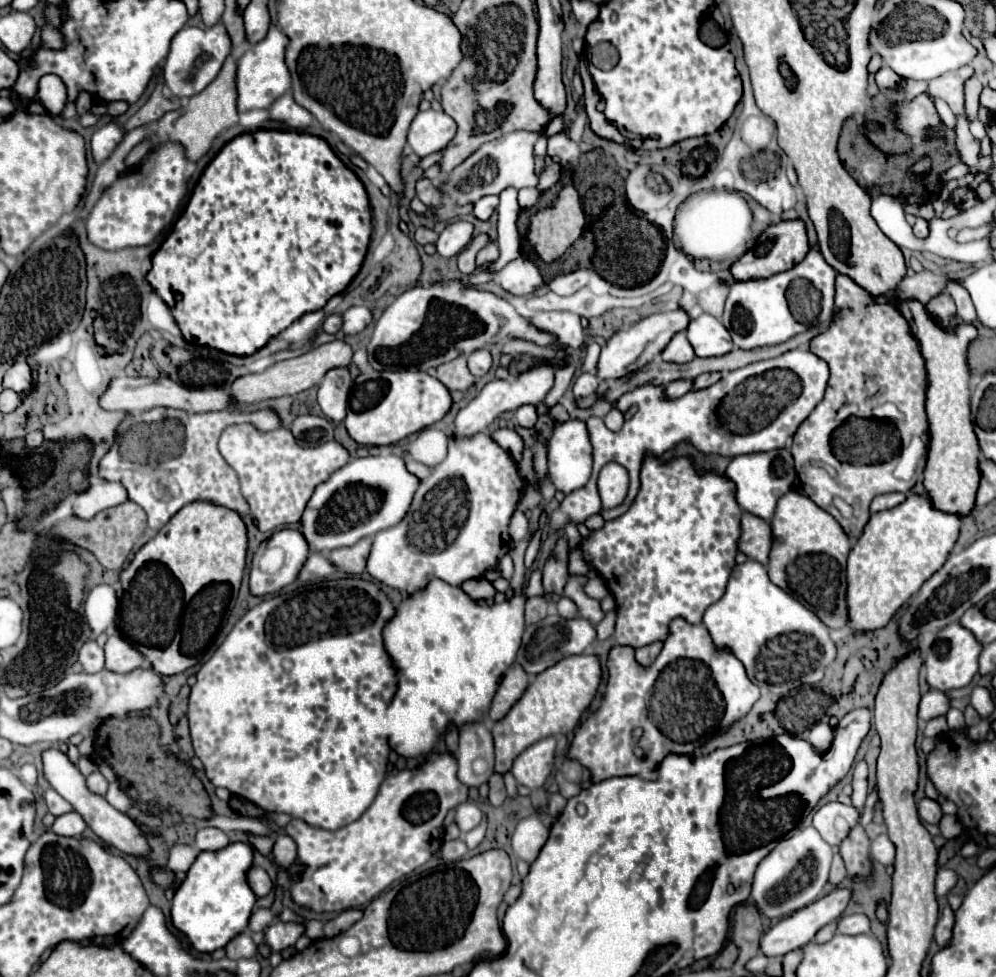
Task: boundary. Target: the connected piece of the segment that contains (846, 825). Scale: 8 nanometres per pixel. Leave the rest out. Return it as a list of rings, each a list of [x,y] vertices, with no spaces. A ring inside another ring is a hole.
[[[831,801],[823,805],[815,817],[813,827],[821,833],[821,837],[829,845],[839,845],[847,831],[851,831],[859,821],[859,811],[853,805],[843,805],[839,801]]]

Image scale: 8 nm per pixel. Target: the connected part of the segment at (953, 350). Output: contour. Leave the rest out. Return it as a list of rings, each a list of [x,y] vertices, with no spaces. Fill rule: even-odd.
[[[901,301],[899,311],[911,323],[911,331],[921,343],[921,351],[927,367],[927,417],[931,429],[927,465],[925,465],[925,491],[935,509],[967,517],[975,507],[975,493],[979,487],[979,443],[973,433],[969,413],[969,369],[967,369],[967,345],[977,337],[973,325],[959,325],[957,331],[939,329],[931,317],[927,317],[923,303]]]

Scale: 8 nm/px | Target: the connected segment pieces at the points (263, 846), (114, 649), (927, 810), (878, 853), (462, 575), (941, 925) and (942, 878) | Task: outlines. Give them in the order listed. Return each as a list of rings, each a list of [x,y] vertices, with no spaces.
[[[249,835],[249,841],[253,843],[255,849],[259,849],[263,855],[271,855],[273,839],[271,837],[259,837],[259,835]]]
[[[119,633],[111,635],[105,643],[105,667],[115,673],[129,673],[137,667],[147,667],[147,659]]]
[[[921,799],[917,803],[917,811],[919,811],[919,817],[927,823],[939,823],[939,819],[943,817],[939,803],[931,801],[931,799]]]
[[[879,835],[873,839],[871,845],[871,857],[883,865],[893,865],[895,863],[895,845],[889,841],[887,835]]]
[[[449,433],[449,453],[439,465],[423,465],[419,461],[413,461],[407,453],[403,455],[403,459],[407,471],[413,473],[421,485],[415,491],[413,503],[403,521],[395,527],[379,531],[373,537],[373,547],[367,559],[367,573],[389,587],[413,593],[421,589],[429,581],[429,577],[439,577],[449,585],[461,585],[467,579],[483,577],[485,569],[497,567],[499,559],[509,551],[511,541],[507,525],[523,491],[523,483],[511,455],[503,451],[489,433],[475,433],[471,437]]]
[[[945,907],[939,923],[937,923],[937,929],[935,929],[935,941],[937,945],[943,949],[949,945],[951,937],[953,937],[953,923],[955,923],[955,915],[951,911],[951,907]]]
[[[941,867],[937,871],[937,885],[935,885],[935,893],[937,897],[943,897],[947,895],[955,885],[957,885],[957,873],[953,869],[947,869],[947,867]]]

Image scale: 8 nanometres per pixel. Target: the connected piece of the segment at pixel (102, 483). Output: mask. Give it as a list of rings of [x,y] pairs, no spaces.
[[[99,477],[89,481],[89,487],[75,495],[73,513],[79,519],[93,519],[99,511],[121,505],[127,501],[127,491],[119,483],[111,483]]]

